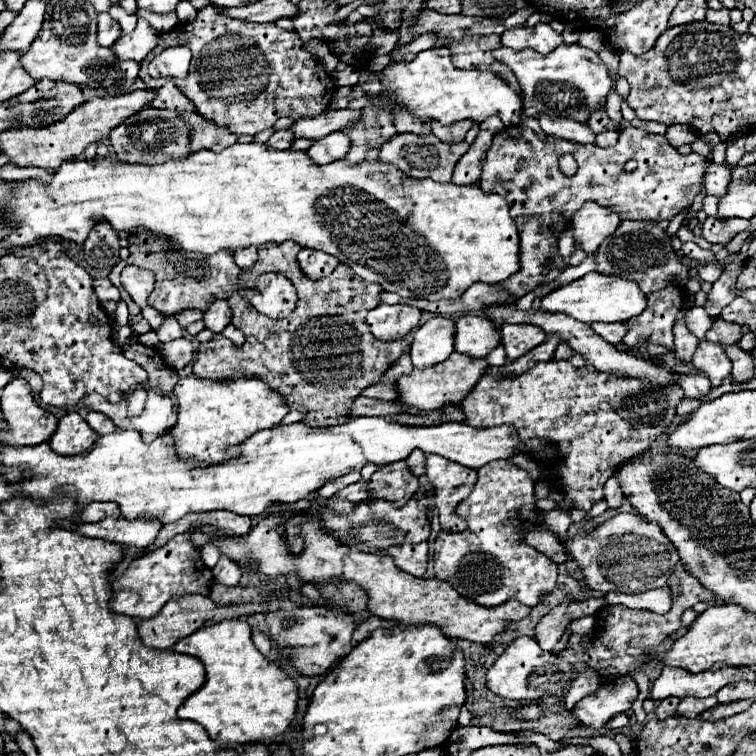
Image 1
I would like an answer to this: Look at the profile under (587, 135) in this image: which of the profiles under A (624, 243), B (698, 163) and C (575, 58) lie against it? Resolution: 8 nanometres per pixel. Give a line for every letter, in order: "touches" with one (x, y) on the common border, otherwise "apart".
A: apart
B: touches (570, 140)
C: touches (562, 116)

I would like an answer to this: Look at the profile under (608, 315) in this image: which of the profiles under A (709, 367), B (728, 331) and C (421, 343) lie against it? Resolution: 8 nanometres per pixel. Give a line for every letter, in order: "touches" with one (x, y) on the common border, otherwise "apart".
A: apart
B: apart
C: apart

